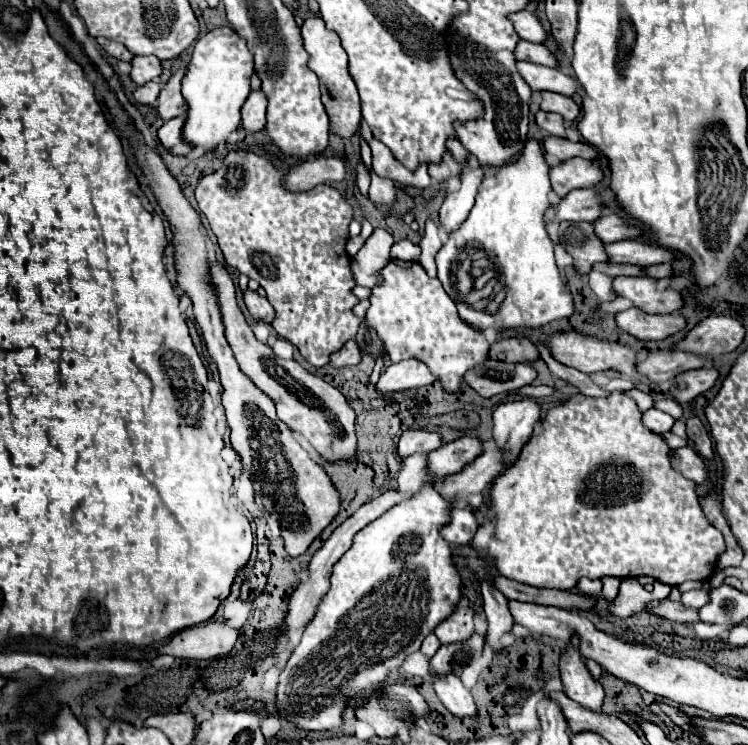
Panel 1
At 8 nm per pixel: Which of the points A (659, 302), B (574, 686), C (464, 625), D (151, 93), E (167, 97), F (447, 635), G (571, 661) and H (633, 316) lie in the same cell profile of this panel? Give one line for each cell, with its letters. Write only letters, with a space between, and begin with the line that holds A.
A
B G
C F
D
E
H

